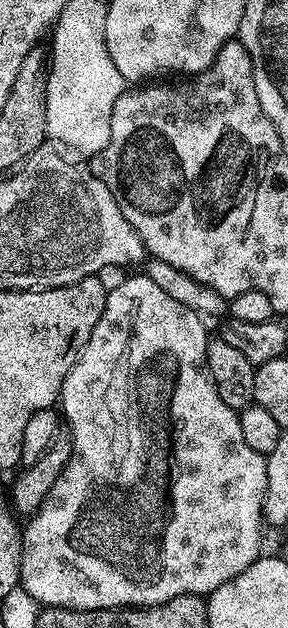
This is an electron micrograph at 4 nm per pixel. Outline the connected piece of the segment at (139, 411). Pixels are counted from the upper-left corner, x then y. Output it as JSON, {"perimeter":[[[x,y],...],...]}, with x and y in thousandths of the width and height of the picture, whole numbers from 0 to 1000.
{"perimeter":[[[510,435],[469,438],[431,451],[389,455],[372,467],[365,492],[372,502],[406,505],[406,489],[462,489],[448,498],[469,505],[469,530],[483,546],[462,549],[462,572],[483,575],[490,591],[330,591],[330,556],[351,556],[354,511],[344,511],[309,537],[309,543],[288,551],[288,561],[274,573],[240,588],[240,594],[219,602],[219,627],[212,631],[212,661],[247,678],[240,701],[250,721],[236,737],[212,747],[194,769],[153,791],[153,798],[97,825],[80,847],[80,879],[73,881],[73,906],[66,908],[66,927],[108,949],[153,968],[236,967],[243,971],[392,971],[479,970],[486,967],[538,967],[549,960],[587,957],[601,951],[632,947],[688,947],[715,951],[736,941],[750,941],[781,925],[819,922],[865,900],[878,900],[903,889],[899,863],[913,858],[913,799],[927,783],[927,728],[892,721],[892,715],[865,715],[851,704],[851,694],[837,691],[837,670],[830,656],[809,653],[753,626],[753,613],[719,586],[719,549],[726,532],[708,503],[649,490],[622,479],[587,473],[524,446]]]}

